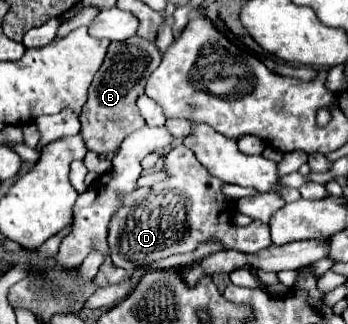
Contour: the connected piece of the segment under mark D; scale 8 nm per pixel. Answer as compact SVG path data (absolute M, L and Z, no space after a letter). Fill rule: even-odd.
M177 142L165 154L161 170L167 174L167 178L163 182L157 182L149 188L139 188L139 190L133 190L131 194L121 196L121 208L111 216L107 242L109 242L109 256L111 256L115 266L125 268L125 270L137 270L141 266L149 266L151 262L173 256L173 254L193 252L199 244L205 244L205 242L211 242L211 240L219 242L219 236L223 236L225 248L241 250L241 252L247 254L255 254L257 250L263 250L265 246L271 246L267 224L253 220L249 226L235 226L231 222L231 218L235 214L235 200L223 196L223 182L219 178L211 176L199 164L195 154L187 146Z

